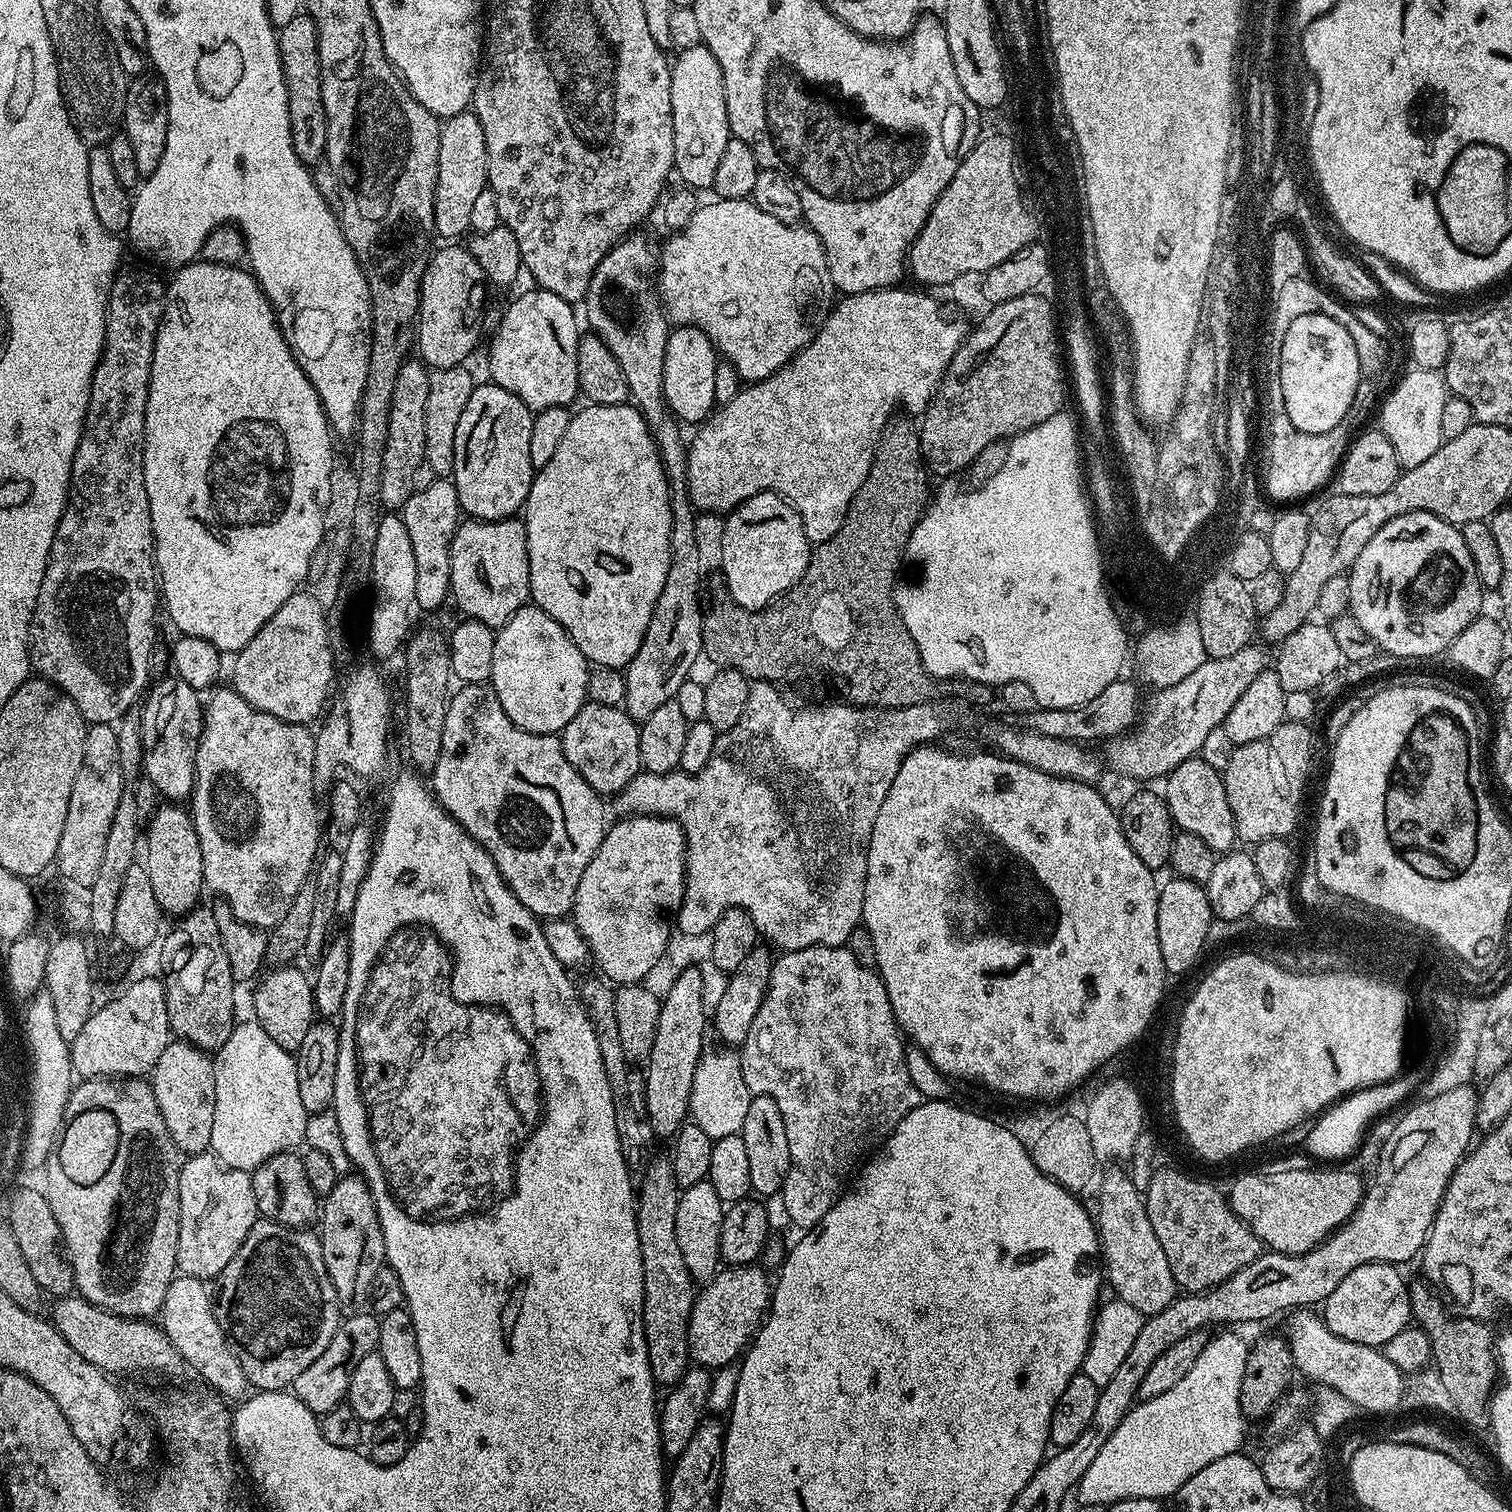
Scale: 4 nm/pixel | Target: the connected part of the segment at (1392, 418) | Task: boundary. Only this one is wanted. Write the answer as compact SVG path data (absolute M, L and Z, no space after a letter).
M1412 370L1412 373L1393 390L1388 401L1380 408L1379 431L1394 446L1401 469L1413 468L1426 462L1444 440L1442 434L1442 406L1448 401L1450 393L1444 377L1436 370Z

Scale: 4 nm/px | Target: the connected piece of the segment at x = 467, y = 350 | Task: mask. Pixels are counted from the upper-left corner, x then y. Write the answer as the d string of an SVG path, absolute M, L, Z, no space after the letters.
M437 247L429 256L422 274L418 321L418 356L429 369L459 368L475 350L482 335L482 317L486 312L484 288L486 277L482 266L478 266L467 247Z

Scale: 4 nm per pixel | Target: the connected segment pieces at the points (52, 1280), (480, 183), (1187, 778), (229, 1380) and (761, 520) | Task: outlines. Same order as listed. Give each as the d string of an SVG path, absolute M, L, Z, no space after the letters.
M20 1188L8 1200L9 1212L6 1221L13 1228L14 1237L18 1240L22 1257L25 1258L34 1280L38 1282L41 1293L52 1295L52 1298L73 1295L72 1266L62 1247L60 1227L54 1218L54 1210L46 1207L45 1201L32 1188Z
M467 110L445 119L440 125L440 141L438 142L438 178L434 194L434 226L435 235L460 236L470 229L470 214L478 194L488 187L488 155L486 154L486 134L482 134L482 122L478 122L475 112Z
M1199 755L1192 756L1186 762L1174 766L1174 770L1168 773L1163 781L1164 790L1162 797L1168 805L1169 814L1172 816L1172 823L1179 831L1198 834L1206 846L1210 846L1213 852L1223 854L1233 847L1232 843L1237 843L1238 837L1234 826L1234 814L1230 810L1230 802L1226 802L1226 786L1219 767L1215 768L1208 760L1200 760Z
M177 1275L166 1290L166 1298L160 1311L160 1325L184 1359L185 1365L189 1369L193 1368L208 1383L205 1385L211 1391L236 1402L249 1391L250 1385L239 1364L239 1358L236 1357L235 1347L219 1324L210 1292L208 1296L208 1287L205 1281L193 1276Z
M759 492L749 500L743 500L727 513L724 533L720 536L720 568L724 571L724 584L732 601L745 610L765 608L771 600L793 588L806 574L806 566L812 557L812 548L802 526L802 518L781 496L773 492Z

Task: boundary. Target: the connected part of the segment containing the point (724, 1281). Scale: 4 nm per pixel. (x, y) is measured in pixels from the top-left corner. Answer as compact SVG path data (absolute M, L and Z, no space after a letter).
M756 1264L724 1266L695 1293L688 1319L688 1354L693 1365L709 1370L735 1365L751 1344L769 1307L770 1276Z

